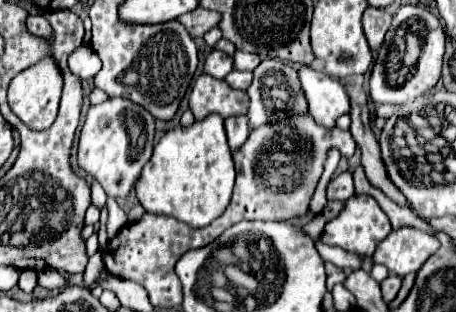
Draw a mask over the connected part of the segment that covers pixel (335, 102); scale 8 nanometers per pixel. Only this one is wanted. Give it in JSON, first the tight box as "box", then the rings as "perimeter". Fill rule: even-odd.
{"box":[298,66,350,128],"perimeter":[[[302,66],[298,70],[298,76],[308,100],[310,116],[320,126],[334,128],[336,120],[342,114],[350,112],[350,96],[346,88],[336,78],[330,78],[314,68]]]}

